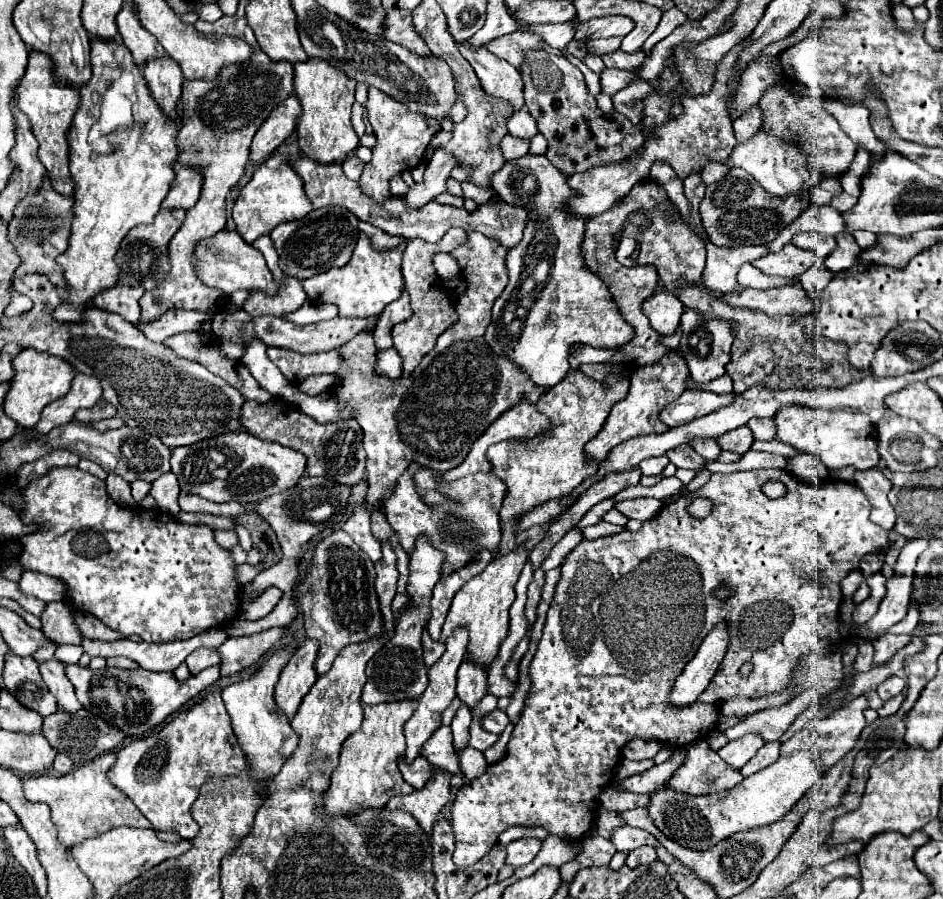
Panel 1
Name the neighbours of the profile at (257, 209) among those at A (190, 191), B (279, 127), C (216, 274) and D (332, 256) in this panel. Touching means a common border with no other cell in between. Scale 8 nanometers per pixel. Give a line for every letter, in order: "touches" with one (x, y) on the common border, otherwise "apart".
A: apart
B: touches (265, 160)
C: touches (243, 238)
D: touches (290, 221)

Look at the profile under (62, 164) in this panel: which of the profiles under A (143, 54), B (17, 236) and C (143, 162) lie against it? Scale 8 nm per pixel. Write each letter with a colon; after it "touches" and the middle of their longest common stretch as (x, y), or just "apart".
A: apart
B: touches (56, 190)
C: touches (67, 142)

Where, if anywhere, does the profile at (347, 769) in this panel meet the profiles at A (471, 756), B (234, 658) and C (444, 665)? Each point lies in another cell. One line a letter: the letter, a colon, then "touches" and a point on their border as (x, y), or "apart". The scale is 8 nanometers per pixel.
A: apart
B: apart
C: touches (403, 728)

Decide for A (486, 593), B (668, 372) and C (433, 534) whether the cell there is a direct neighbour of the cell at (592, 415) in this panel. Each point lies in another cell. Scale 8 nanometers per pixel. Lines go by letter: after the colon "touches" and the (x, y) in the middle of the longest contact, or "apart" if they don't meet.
A: touches (514, 548)
B: touches (603, 424)
C: touches (501, 507)

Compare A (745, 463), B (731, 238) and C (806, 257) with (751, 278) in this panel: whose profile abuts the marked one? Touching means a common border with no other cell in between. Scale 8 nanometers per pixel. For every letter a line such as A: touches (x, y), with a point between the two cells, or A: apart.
A: apart
B: apart
C: touches (770, 275)

